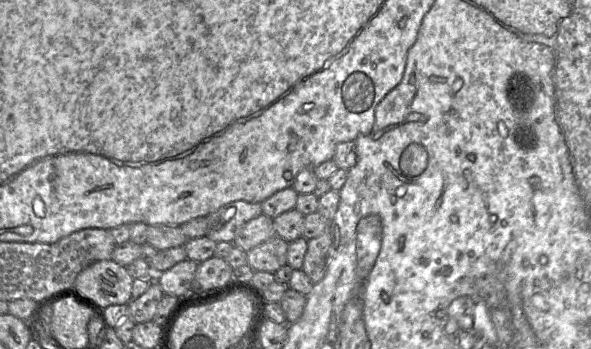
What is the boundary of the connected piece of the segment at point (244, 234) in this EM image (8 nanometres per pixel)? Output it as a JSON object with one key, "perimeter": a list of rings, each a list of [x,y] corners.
{"perimeter":[[[261,214],[240,228],[233,244],[235,247],[248,252],[275,236],[276,231],[273,219]]]}

